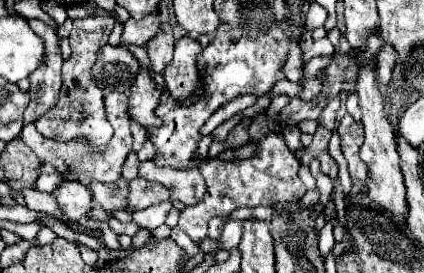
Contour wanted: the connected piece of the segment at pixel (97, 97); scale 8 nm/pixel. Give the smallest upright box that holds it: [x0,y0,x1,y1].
[35,16,115,154]

